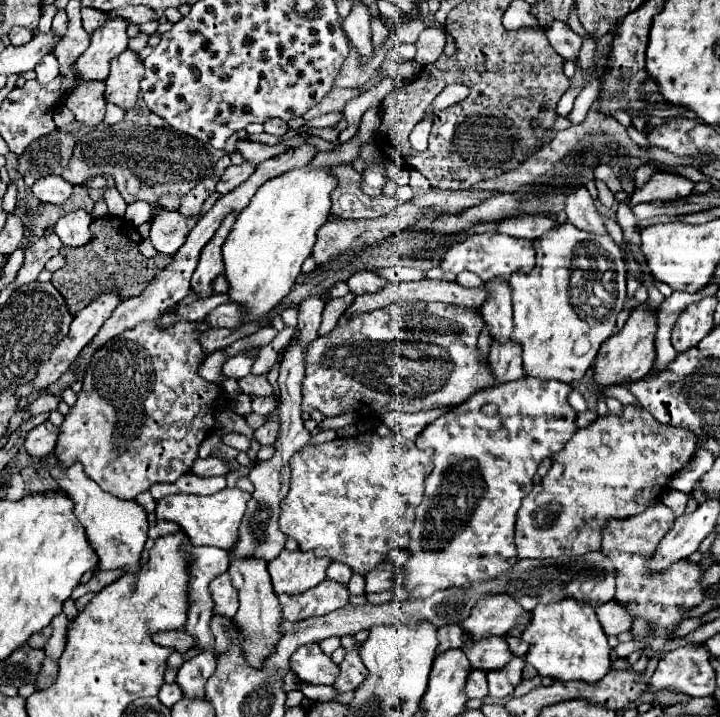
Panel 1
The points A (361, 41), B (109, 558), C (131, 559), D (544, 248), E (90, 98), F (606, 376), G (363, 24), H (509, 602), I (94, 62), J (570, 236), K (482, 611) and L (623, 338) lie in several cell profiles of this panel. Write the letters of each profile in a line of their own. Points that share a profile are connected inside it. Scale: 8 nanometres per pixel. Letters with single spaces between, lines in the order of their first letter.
A G
B C
D J
E
F L
H K
I

